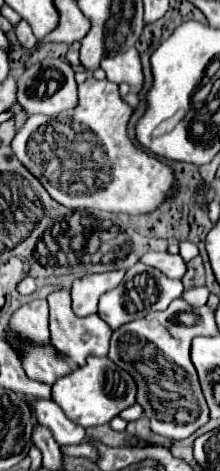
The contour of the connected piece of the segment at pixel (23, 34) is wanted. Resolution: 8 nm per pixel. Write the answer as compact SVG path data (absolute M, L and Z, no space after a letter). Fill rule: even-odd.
M20 20L20 22L16 24L16 36L18 36L18 40L20 40L26 48L34 46L34 42L36 42L36 36L32 34L32 28L30 28L30 24L28 24L26 20Z

